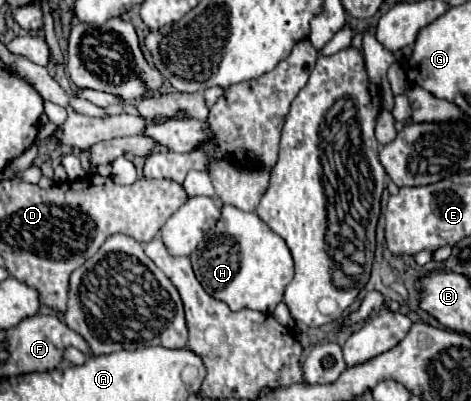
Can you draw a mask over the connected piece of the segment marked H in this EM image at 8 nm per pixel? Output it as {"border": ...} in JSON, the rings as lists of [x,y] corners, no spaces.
{"border":[[[222,205],[220,221],[208,231],[204,243],[190,255],[194,273],[210,297],[224,301],[232,311],[254,309],[272,313],[294,277],[294,263],[286,241],[272,233],[256,215]]]}

